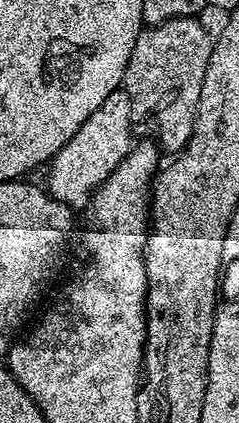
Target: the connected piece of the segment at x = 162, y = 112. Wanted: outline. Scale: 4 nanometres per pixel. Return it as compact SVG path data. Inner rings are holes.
M195 16L173 18L158 27L147 26L137 35L125 66L122 89L128 93L132 103L133 124L153 122L159 148L170 155L185 148L191 137L212 47L213 38Z

